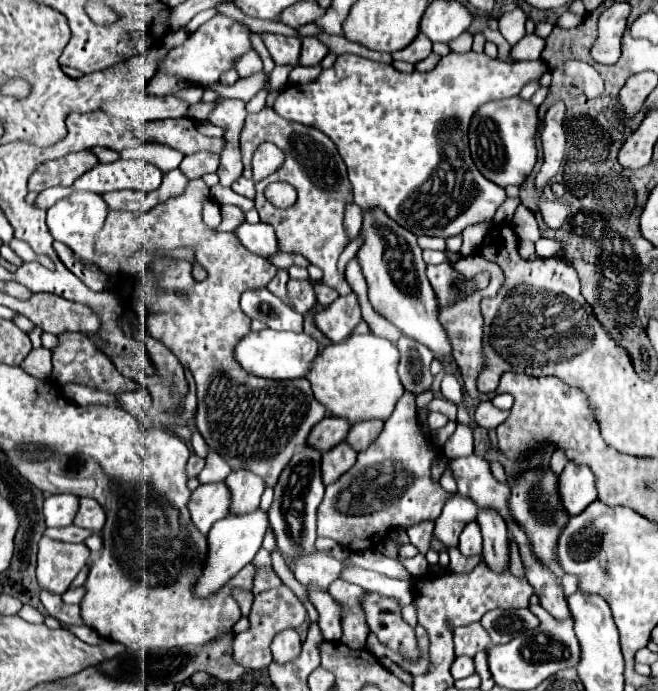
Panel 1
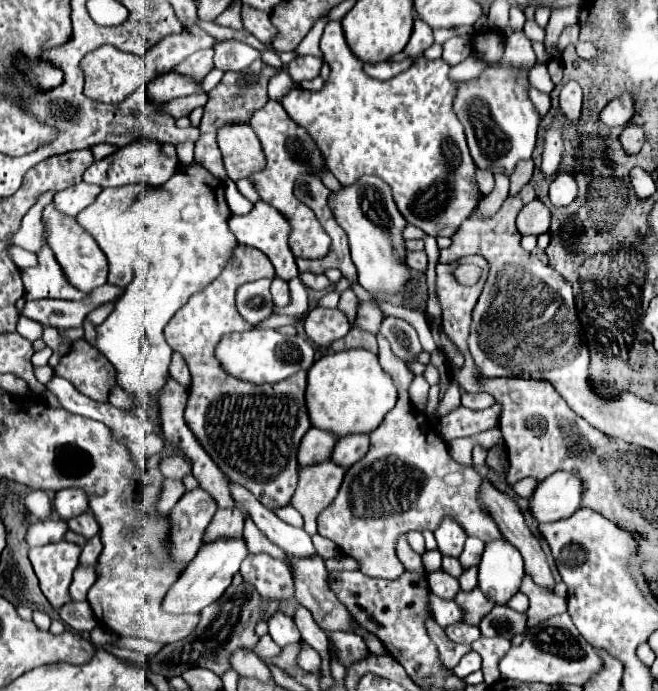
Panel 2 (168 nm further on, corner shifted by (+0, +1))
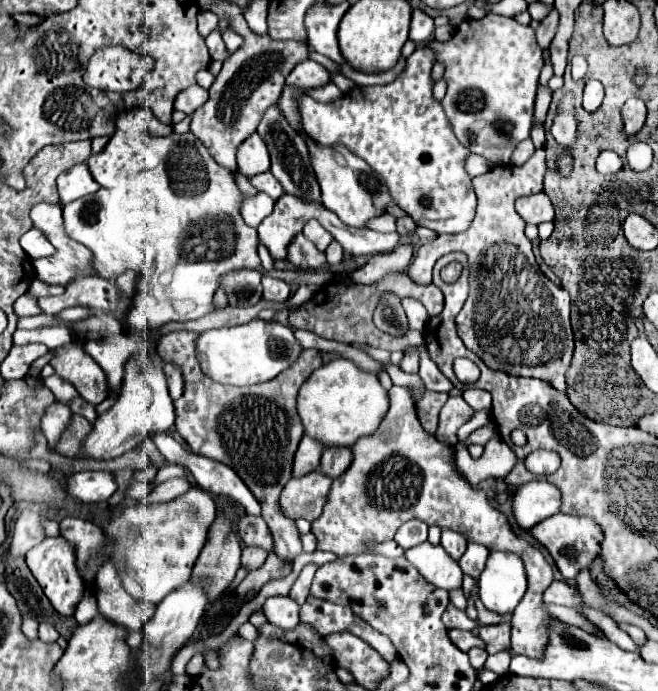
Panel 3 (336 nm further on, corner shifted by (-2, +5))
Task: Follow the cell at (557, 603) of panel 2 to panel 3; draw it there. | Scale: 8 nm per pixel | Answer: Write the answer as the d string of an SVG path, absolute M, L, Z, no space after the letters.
M499 651L495 655L489 655L483 667L495 671L497 675L505 675L509 673L509 661L511 661L511 651Z

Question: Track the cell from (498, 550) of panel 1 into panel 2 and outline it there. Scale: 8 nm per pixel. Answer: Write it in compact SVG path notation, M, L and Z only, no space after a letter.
M503 537L485 543L479 563L479 587L491 601L505 605L519 591L523 575L523 557L515 545Z

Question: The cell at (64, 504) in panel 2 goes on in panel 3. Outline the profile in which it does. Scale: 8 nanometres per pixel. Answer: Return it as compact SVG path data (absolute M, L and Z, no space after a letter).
M81 471L69 477L67 491L83 503L99 505L117 491L117 483L115 475L109 471Z

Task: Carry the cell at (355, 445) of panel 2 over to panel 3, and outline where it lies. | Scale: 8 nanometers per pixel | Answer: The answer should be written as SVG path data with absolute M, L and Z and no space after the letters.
M327 447L327 449L323 449L319 471L325 471L325 475L335 479L351 465L351 459L353 459L351 449L347 449L347 447Z

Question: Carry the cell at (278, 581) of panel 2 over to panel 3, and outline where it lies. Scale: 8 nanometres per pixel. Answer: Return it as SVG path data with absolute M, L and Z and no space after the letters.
M241 513L237 519L237 535L245 545L259 545L267 551L273 551L273 539L269 535L269 527L257 515Z

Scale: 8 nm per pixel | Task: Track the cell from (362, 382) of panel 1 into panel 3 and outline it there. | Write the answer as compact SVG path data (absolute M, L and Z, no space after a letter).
M337 357L331 363L315 369L301 385L297 395L297 413L305 435L317 439L325 447L351 447L359 437L373 435L389 409L387 393L379 379L363 373L349 359Z

